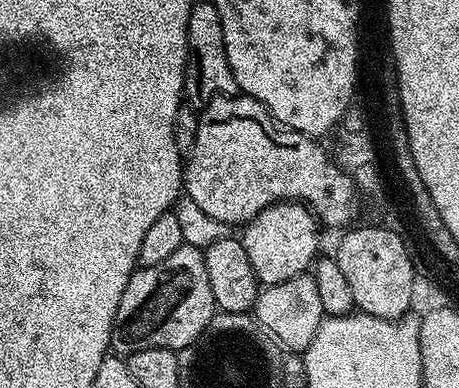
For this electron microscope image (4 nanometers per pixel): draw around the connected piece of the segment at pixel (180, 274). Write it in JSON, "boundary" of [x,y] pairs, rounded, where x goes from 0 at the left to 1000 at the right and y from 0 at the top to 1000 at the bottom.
{"boundary":[[[405,624],[390,644],[381,644],[381,655],[373,655],[373,665],[346,675],[346,686],[320,686],[292,698],[277,727],[277,747],[268,747],[268,768],[259,768],[259,799],[251,809],[237,892],[266,923],[303,902],[392,902],[442,861],[466,809],[447,652],[418,624]]]}

